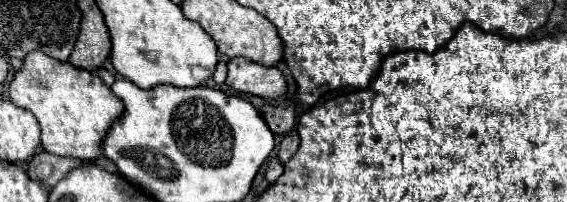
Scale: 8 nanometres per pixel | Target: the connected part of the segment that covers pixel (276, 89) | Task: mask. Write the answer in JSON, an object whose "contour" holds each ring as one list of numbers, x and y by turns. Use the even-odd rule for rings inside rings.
{"contour":[[246,57,228,59,226,85,238,93,250,93,264,99,276,99,286,93,286,81,280,69,252,63]]}

